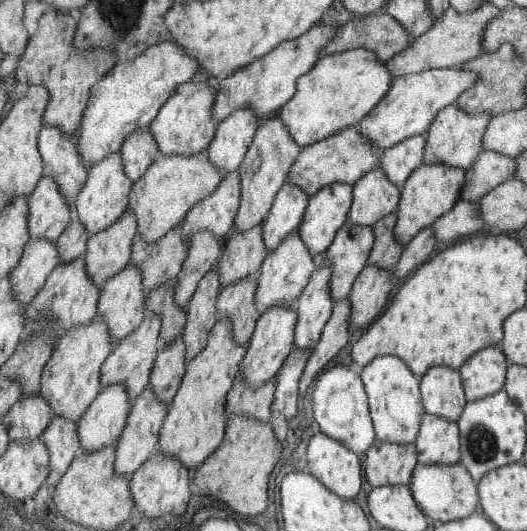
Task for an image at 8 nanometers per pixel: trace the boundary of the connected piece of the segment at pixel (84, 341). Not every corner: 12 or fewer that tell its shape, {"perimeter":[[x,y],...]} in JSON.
{"perimeter":[[99,312],[57,339],[38,396],[74,422],[102,391],[113,352]]}

